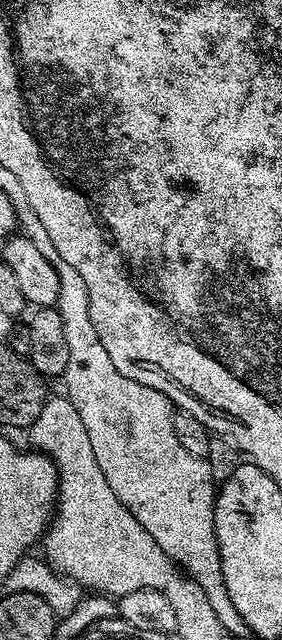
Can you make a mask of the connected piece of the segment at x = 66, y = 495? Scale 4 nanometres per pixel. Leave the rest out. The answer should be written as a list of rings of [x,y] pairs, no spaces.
[[[50,395],[43,406],[43,410],[39,414],[30,427],[28,427],[29,443],[38,453],[47,455],[55,464],[57,469],[57,509],[53,511],[53,521],[49,523],[49,529],[43,535],[43,557],[62,578],[77,583],[82,588],[88,588],[90,591],[96,592],[98,595],[120,596],[127,592],[136,592],[139,588],[155,588],[155,592],[163,592],[163,596],[167,596],[168,602],[173,605],[177,620],[187,618],[187,610],[193,610],[193,599],[196,596],[198,589],[195,580],[191,580],[189,575],[176,566],[167,556],[167,552],[163,552],[163,548],[159,548],[159,544],[155,544],[155,540],[151,540],[151,532],[147,532],[147,528],[143,528],[143,524],[139,524],[139,520],[135,520],[135,516],[131,516],[131,512],[127,512],[127,508],[119,500],[119,496],[115,496],[115,492],[111,492],[111,484],[107,484],[107,476],[103,476],[103,468],[99,468],[99,460],[95,457],[95,452],[92,451],[91,440],[88,439],[87,430],[83,425],[83,420],[80,419],[79,412],[75,406],[71,404],[66,395],[59,396]]]

